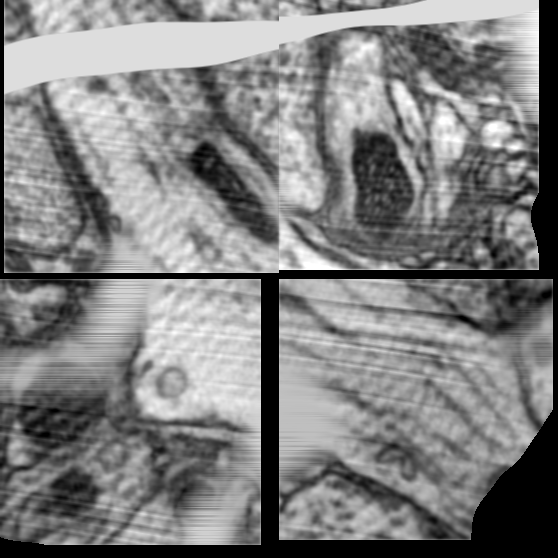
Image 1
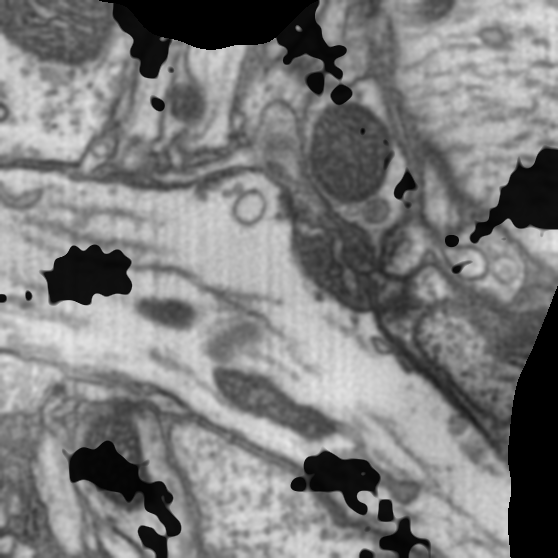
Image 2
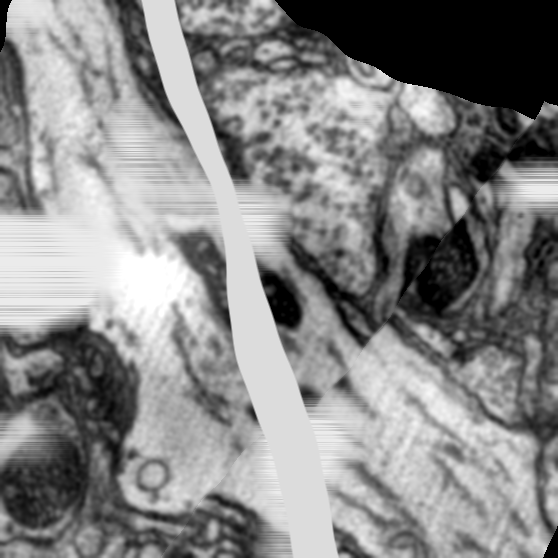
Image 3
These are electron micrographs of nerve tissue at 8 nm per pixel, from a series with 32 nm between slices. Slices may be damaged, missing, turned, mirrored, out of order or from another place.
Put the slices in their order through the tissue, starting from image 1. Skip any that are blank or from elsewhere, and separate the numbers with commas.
1, 3, 2

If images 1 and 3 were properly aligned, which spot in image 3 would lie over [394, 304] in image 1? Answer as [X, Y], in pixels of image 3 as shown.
[426, 388]

